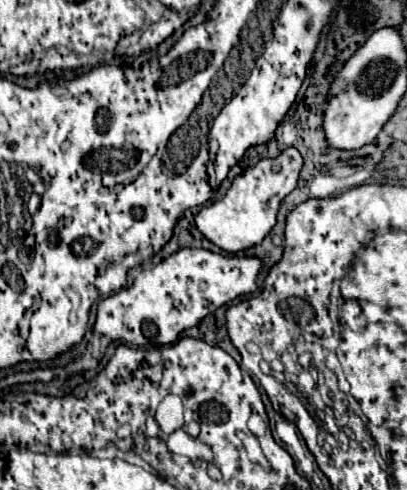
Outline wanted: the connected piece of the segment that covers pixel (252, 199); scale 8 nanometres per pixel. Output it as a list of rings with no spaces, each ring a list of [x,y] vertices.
[[[287,148],[273,160],[259,160],[255,166],[247,168],[243,174],[239,174],[233,180],[231,188],[219,202],[205,206],[195,216],[197,228],[215,246],[231,254],[259,244],[275,226],[281,200],[297,186],[301,166],[303,166],[303,158],[295,148]]]

